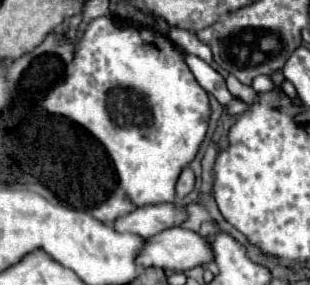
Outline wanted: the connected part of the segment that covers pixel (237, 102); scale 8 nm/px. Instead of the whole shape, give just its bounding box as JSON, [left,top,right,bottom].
[183,53,249,115]

